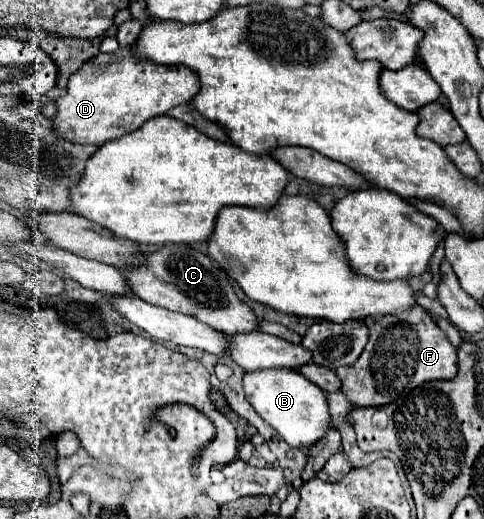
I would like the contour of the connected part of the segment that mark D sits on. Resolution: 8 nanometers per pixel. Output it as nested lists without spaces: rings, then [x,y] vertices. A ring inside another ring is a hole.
[[[129,47],[119,49],[115,53],[101,53],[91,61],[83,63],[83,67],[69,77],[67,93],[55,99],[57,113],[51,119],[51,131],[57,137],[75,145],[101,145],[107,139],[117,139],[125,133],[139,129],[151,117],[163,115],[177,105],[189,103],[197,91],[199,91],[199,81],[195,73],[191,73],[191,69],[187,67],[163,67],[145,61],[135,61],[135,57],[131,57]]]

